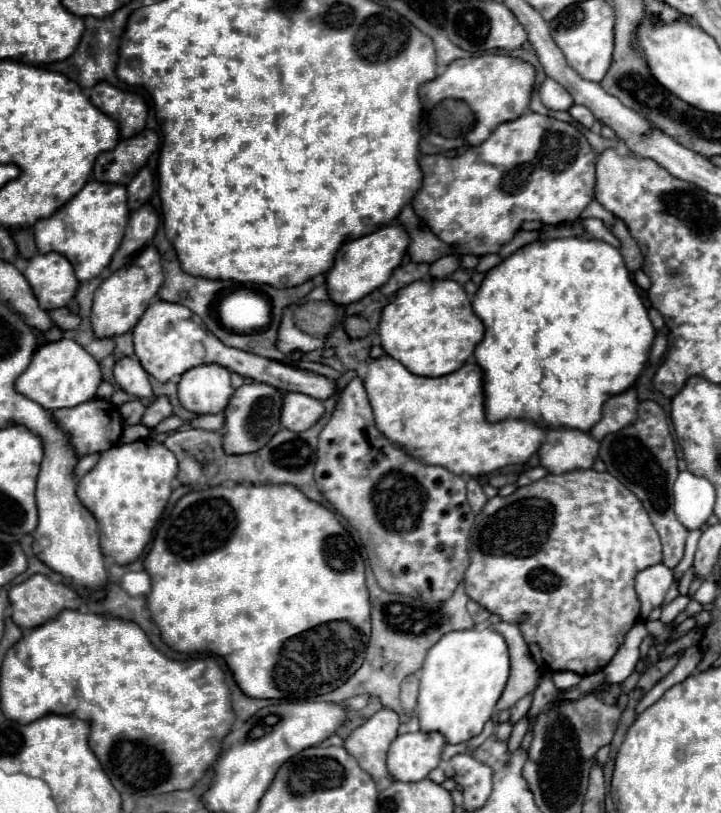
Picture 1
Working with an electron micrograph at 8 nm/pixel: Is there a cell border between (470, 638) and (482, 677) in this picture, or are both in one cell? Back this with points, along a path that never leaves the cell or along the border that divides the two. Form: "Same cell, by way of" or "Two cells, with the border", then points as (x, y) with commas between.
Same cell, by way of (472, 654)

